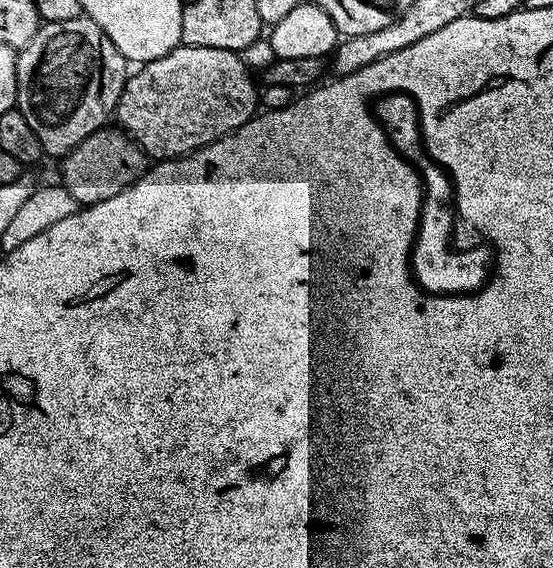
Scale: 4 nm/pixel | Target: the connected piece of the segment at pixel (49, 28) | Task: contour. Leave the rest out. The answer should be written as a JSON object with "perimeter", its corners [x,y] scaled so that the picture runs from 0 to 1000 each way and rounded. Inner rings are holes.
{"perimeter":[[[146,25],[127,39],[80,39],[29,102],[29,188],[69,236],[81,269],[114,278],[197,217],[233,132],[233,107],[161,28]]]}

